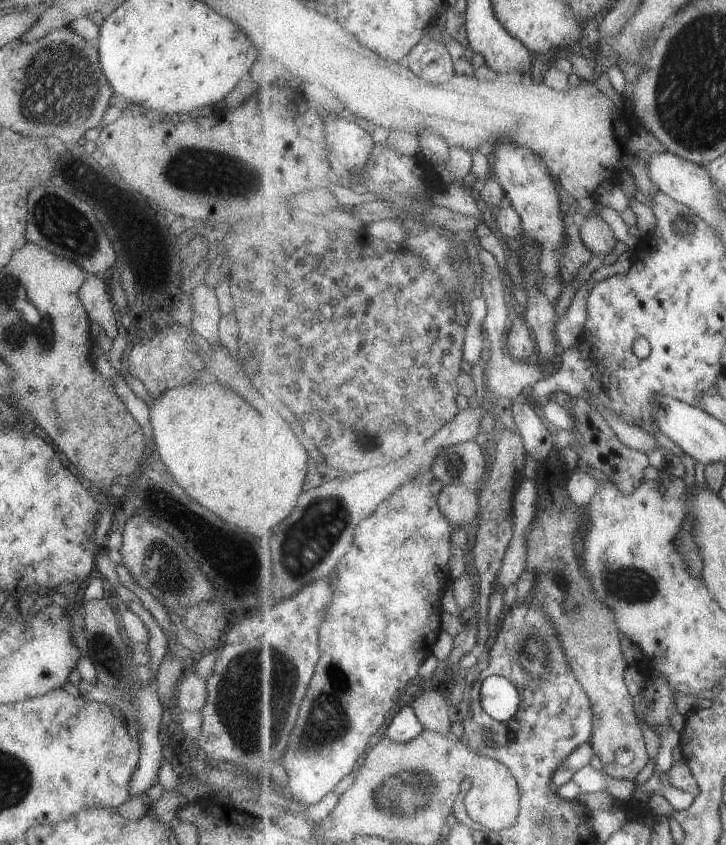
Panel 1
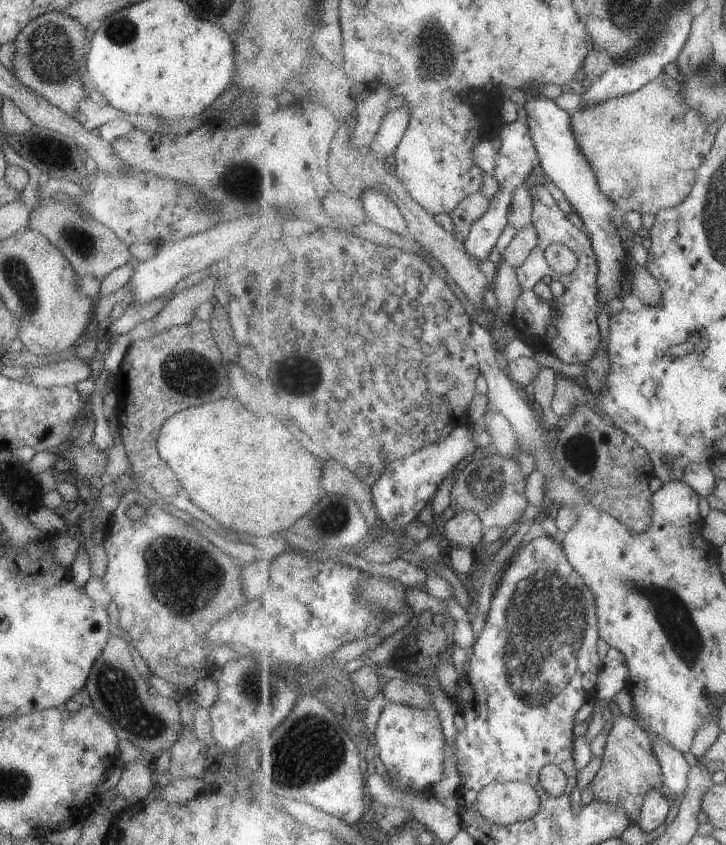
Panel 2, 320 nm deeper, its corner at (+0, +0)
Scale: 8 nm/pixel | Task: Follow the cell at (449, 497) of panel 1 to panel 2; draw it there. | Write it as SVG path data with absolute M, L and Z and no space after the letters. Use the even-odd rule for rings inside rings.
M452 511L445 518L444 534L454 546L474 548L481 544L484 522L475 511Z

